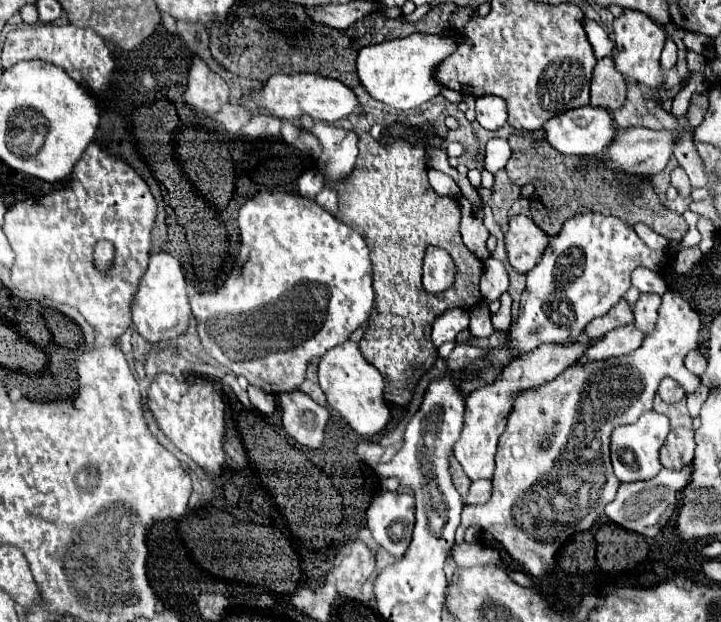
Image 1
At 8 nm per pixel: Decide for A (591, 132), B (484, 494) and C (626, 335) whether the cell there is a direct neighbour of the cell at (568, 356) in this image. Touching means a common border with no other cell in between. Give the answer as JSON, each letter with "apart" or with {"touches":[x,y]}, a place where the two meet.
{"A":"apart","B":{"touches":[481,478]},"C":{"touches":[582,353]}}

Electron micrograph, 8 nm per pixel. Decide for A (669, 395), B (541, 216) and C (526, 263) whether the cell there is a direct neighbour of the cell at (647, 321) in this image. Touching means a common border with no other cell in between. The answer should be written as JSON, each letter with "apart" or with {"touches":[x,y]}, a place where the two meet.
{"A":"apart","B":"apart","C":"apart"}

